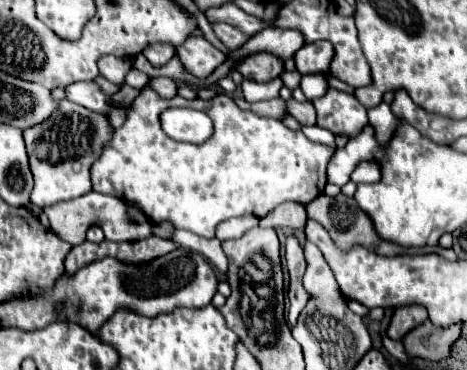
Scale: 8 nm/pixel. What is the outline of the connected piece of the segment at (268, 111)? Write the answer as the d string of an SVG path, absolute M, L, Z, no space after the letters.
M235 95L235 103L241 109L249 109L255 111L261 117L277 117L281 119L287 111L285 111L285 101L283 99L271 99L271 101L257 101L257 103L247 103L241 95Z

